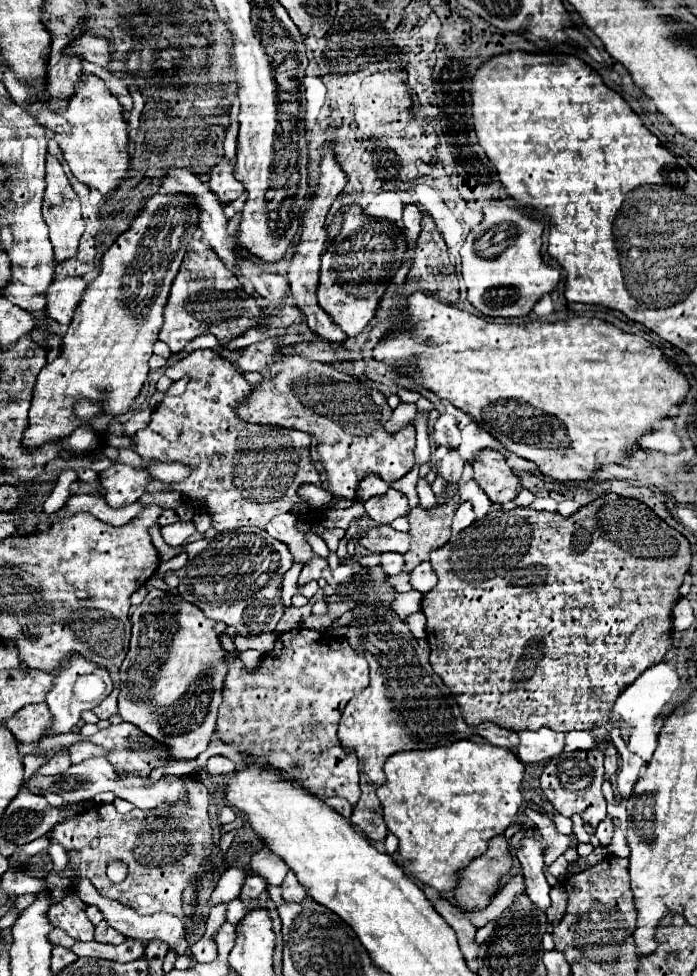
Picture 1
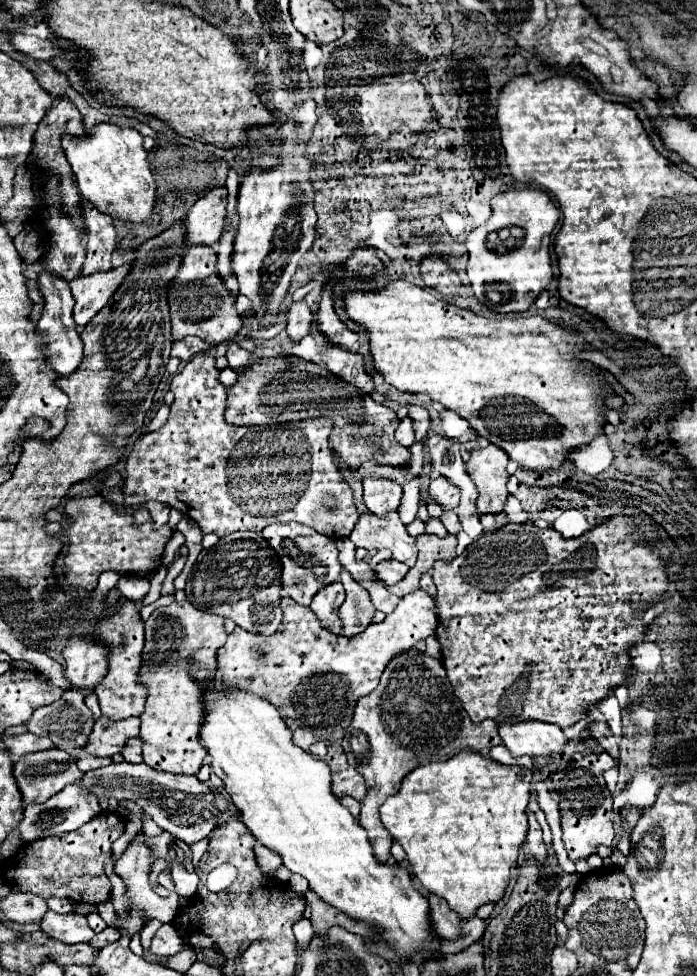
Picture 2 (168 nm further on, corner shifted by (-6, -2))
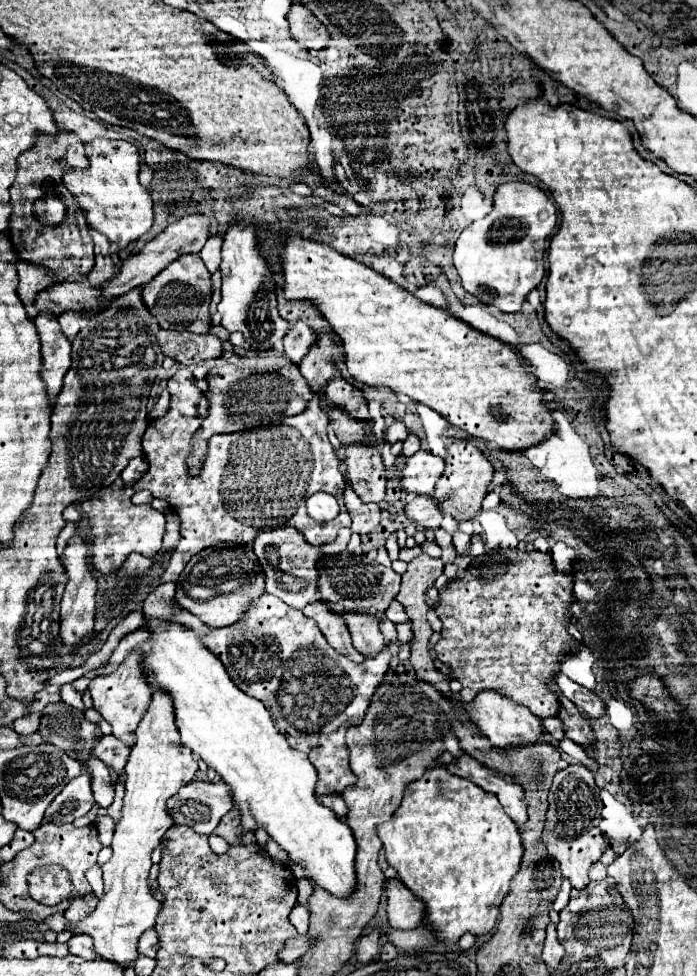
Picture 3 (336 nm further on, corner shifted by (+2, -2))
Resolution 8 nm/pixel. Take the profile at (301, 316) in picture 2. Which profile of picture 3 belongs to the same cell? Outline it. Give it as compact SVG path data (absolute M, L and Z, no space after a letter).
M296 323L292 331L288 331L288 335L284 337L284 357L294 363L300 365L300 361L304 359L304 355L308 353L308 349L316 343L316 337L312 337L312 329L306 323Z

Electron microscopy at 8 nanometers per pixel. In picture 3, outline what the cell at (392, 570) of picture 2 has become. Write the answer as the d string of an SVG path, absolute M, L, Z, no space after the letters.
M322 555L318 565L318 593L320 601L328 605L332 613L368 613L378 615L384 613L394 601L400 589L400 575L394 573L392 567L384 567L378 563L364 565L354 559L354 555Z

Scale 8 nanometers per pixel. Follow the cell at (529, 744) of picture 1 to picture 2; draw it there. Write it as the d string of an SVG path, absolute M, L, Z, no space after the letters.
M524 721L516 725L500 723L498 725L502 743L512 753L512 757L530 755L530 757L550 757L552 753L564 753L568 739L562 729L552 723L542 721Z

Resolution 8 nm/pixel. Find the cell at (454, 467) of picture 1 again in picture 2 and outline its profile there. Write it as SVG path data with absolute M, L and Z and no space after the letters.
M442 475L430 481L430 491L428 493L430 493L430 497L434 501L444 505L444 509L452 509L460 501L460 489L454 483L450 483L446 477L442 477Z

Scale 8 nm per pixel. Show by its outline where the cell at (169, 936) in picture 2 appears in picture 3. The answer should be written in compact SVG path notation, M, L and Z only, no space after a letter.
M154 929L144 931L144 935L138 939L138 953L146 955L146 957L156 957L156 949L158 949L158 935Z

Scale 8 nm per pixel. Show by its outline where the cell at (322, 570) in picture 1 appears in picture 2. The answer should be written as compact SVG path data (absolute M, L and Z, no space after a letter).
M330 583L330 585L322 587L312 597L312 603L310 603L312 613L332 633L340 633L340 621L336 619L336 607L340 607L342 601L344 601L344 587L342 587L342 583Z

